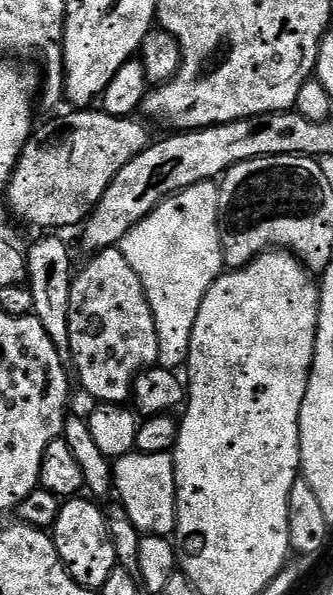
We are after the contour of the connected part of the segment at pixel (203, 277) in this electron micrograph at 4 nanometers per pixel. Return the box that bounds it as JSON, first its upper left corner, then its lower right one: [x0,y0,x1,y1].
[117,181,225,371]

